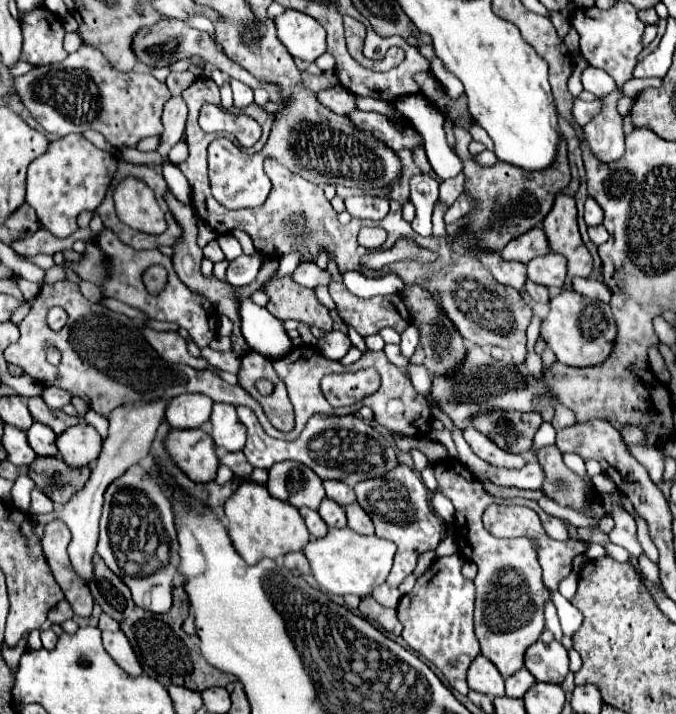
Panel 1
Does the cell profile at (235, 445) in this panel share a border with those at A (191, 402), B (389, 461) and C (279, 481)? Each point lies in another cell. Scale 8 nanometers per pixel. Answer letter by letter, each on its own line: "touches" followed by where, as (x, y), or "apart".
A: touches (211, 411)
B: touches (244, 425)
C: apart

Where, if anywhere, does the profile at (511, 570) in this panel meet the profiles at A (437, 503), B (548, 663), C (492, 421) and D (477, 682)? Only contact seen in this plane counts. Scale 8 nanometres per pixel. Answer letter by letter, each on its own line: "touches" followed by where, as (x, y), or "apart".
A: touches (450, 501)
B: touches (527, 650)
C: apart
D: touches (493, 664)

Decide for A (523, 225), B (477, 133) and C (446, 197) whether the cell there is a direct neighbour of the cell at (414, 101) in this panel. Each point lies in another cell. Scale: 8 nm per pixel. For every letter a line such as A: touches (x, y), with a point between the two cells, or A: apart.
A: touches (460, 159)
B: apart
C: touches (452, 177)

